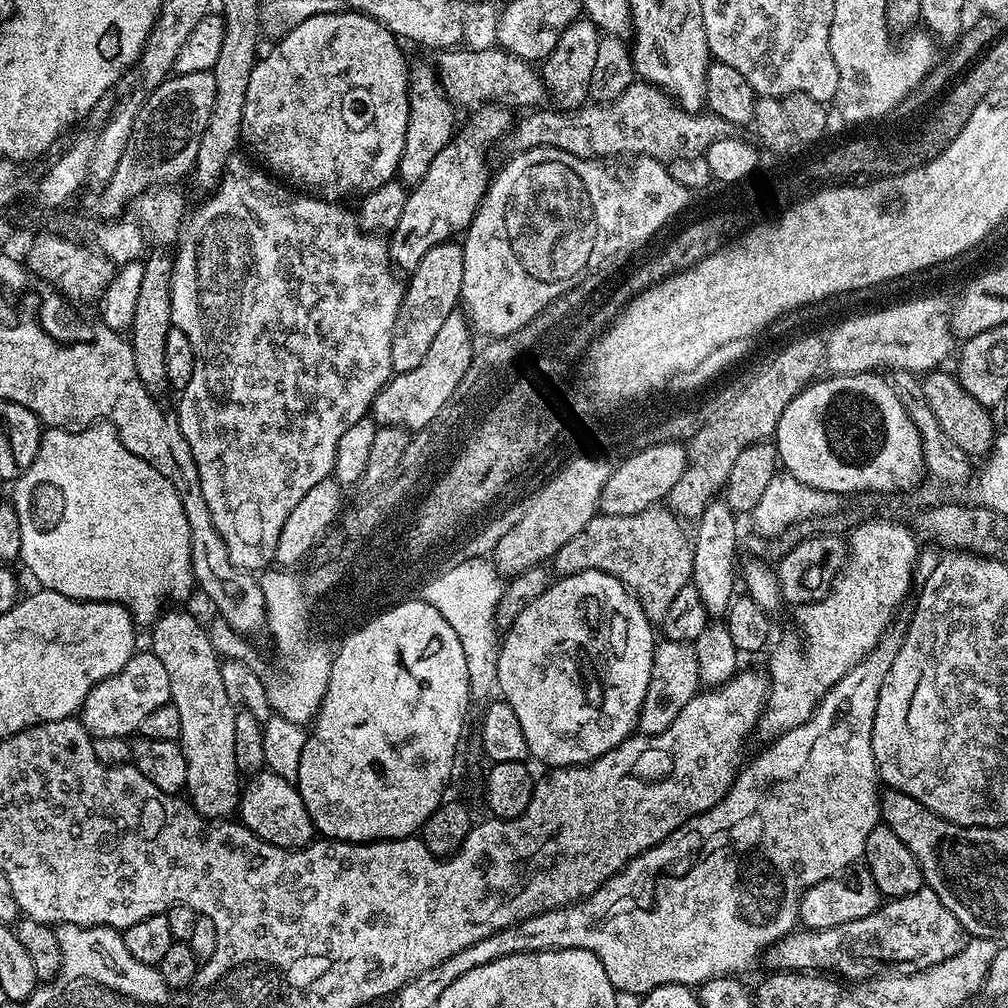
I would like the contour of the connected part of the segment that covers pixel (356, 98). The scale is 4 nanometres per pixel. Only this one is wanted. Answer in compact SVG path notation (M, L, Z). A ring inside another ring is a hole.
M341 10L334 14L318 14L314 18L306 18L306 22L296 24L279 37L277 44L280 45L265 60L264 57L257 59L251 74L250 90L247 94L243 139L256 151L257 158L255 157L255 159L269 173L275 174L277 177L293 176L298 183L305 184L305 186L300 186L322 200L348 202L351 196L363 198L370 192L376 192L378 186L382 186L397 175L406 142L410 60L404 57L404 52L400 49L402 47L401 41L388 27L382 22L378 22L373 16L366 16L363 12L355 10Z

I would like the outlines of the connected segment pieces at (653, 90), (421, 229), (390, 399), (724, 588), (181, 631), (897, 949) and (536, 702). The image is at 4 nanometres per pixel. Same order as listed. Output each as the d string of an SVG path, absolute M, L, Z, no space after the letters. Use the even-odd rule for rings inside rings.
M635 80L626 88L621 98L611 102L588 102L575 110L551 110L540 112L532 110L515 121L510 132L513 149L526 148L557 148L566 150L575 156L585 158L608 158L604 156L653 156L664 164L673 160L688 160L703 156L706 149L724 136L735 133L735 125L709 112L690 113L685 111L664 89L654 87L653 84Z
M489 103L477 107L471 114L473 116L469 118L468 125L465 128L463 125L453 135L451 142L438 153L438 158L430 162L430 170L426 170L424 177L408 193L402 218L398 218L398 226L387 243L388 257L401 273L414 271L418 262L422 262L426 250L451 241L455 232L467 232L488 192L488 151L495 140L509 135L514 124L514 112L501 103Z
M460 310L452 312L450 318L446 318L445 324L438 329L438 335L430 346L430 354L426 354L426 358L422 358L422 362L414 366L414 370L395 373L387 386L374 398L370 409L371 419L377 425L389 428L415 430L426 426L454 393L470 366L474 353L471 335L473 333L467 315Z
M713 498L706 510L702 510L702 522L698 522L690 582L698 590L709 617L712 618L723 617L738 588L738 564L732 561L736 556L736 520L737 513L732 511L727 500Z
M167 609L161 613L159 619L153 624L152 629L152 644L150 644L150 650L155 654L162 666L166 669L167 677L170 681L171 703L175 704L178 709L178 715L181 716L181 733L178 741L180 749L183 752L183 758L186 760L186 796L190 801L193 808L199 816L205 818L228 818L233 815L239 809L240 806L240 794L242 791L242 775L237 766L234 757L234 718L236 717L237 707L235 707L225 691L225 685L222 679L221 672L221 659L217 651L213 648L209 631L207 627L202 626L190 613L182 610Z
M925 886L909 896L881 903L879 910L866 914L866 918L842 926L794 931L762 953L762 964L768 970L827 970L837 972L832 973L837 977L845 976L840 977L845 981L863 982L879 973L883 964L909 964L909 969L919 970L946 962L964 948L965 939L958 918L942 906L942 898L934 890Z
M586 570L573 576L559 577L552 582L540 597L534 598L518 614L512 625L506 628L508 641L499 645L499 664L497 666L497 682L499 695L508 703L510 710L518 714L518 722L522 725L522 734L526 734L526 746L533 757L537 756L542 763L552 768L568 768L572 764L588 764L597 760L602 754L614 750L622 741L633 735L640 718L642 698L646 698L644 688L650 686L650 666L656 653L657 641L652 640L653 621L646 618L642 606L636 597L629 592L628 587L618 578L598 570Z

